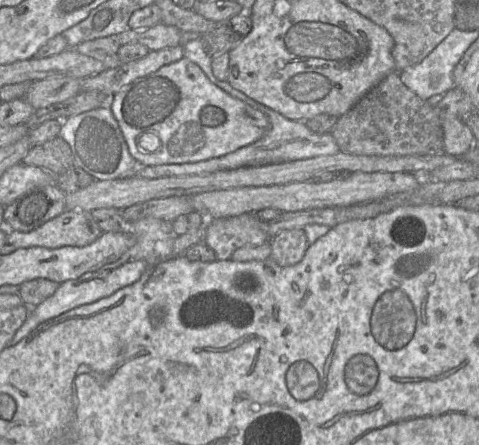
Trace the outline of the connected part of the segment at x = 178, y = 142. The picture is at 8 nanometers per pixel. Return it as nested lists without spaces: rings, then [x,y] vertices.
[[[185,57],[122,87],[110,98],[108,107],[140,166],[219,158],[256,142],[269,129],[264,113],[211,83],[202,69]]]

